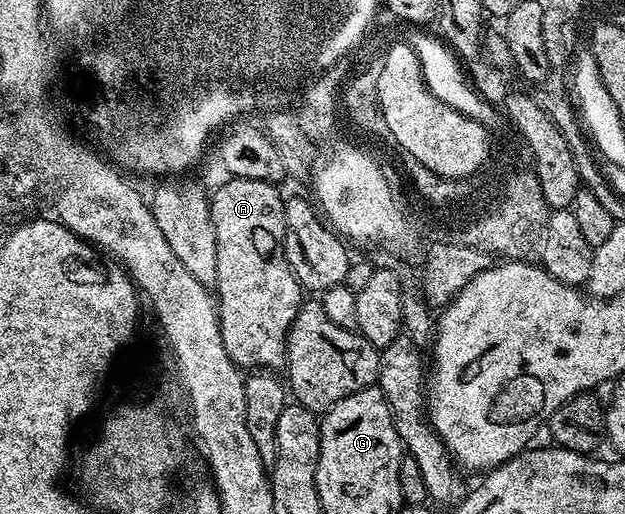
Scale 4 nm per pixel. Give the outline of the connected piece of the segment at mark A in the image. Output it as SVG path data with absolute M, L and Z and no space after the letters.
M234 177L226 180L228 183L223 183L216 189L215 195L210 196L211 219L213 229L215 230L216 245L217 245L217 300L219 311L219 325L221 337L224 338L225 350L231 358L232 362L240 369L279 369L284 366L287 357L287 334L293 325L293 321L299 312L299 306L305 302L304 288L299 286L299 282L295 280L295 275L291 271L291 266L287 260L287 254L283 248L285 241L285 213L283 205L285 202L284 196L279 196L274 186L265 181L249 181L248 179L237 179Z

